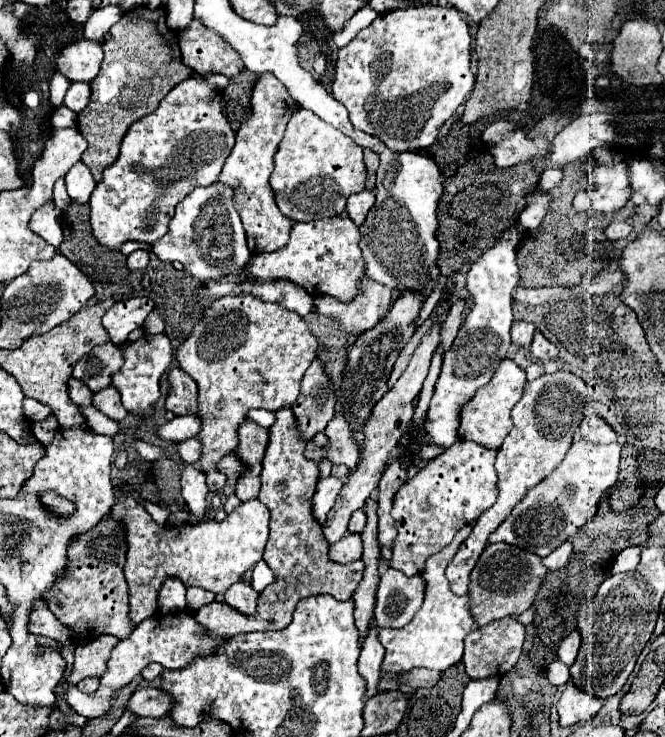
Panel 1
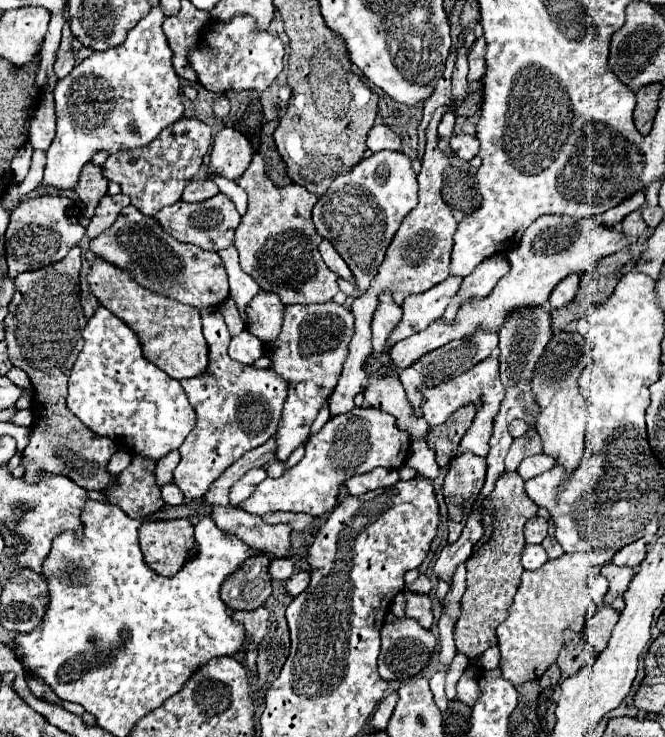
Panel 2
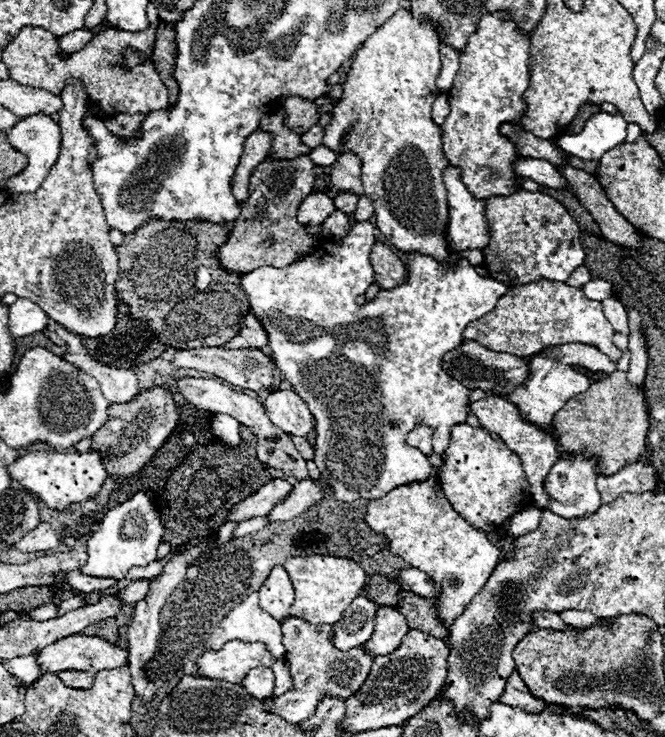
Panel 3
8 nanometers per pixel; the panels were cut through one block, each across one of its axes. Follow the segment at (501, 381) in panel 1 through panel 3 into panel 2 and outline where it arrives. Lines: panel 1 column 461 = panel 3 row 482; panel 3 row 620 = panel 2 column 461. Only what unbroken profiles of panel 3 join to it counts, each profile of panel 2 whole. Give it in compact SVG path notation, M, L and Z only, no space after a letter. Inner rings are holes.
M486 358L486 360L478 362L470 372L466 372L458 378L450 378L442 384L420 386L420 394L422 394L422 418L430 426L442 424L460 406L476 404L476 418L474 418L472 426L468 428L468 432L462 438L460 452L474 452L476 456L486 456L488 454L488 440L490 440L490 434L492 434L492 422L494 422L494 416L498 414L500 402L504 398L504 386L500 382L498 360L496 358Z

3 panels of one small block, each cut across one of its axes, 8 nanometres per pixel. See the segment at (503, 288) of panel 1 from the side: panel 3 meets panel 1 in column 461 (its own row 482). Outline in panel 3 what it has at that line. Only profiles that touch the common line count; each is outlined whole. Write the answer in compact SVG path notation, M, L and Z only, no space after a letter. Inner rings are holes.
M350 214L348 220L350 232L342 242L320 242L320 248L314 248L308 258L296 264L286 268L262 266L244 274L242 280L242 288L250 300L250 312L262 316L262 324L268 332L268 346L282 376L292 384L302 400L310 404L310 410L316 416L314 462L320 468L322 480L332 488L330 494L342 502L382 498L402 484L438 478L438 468L434 468L428 458L418 458L418 450L408 448L404 438L418 422L426 422L434 430L435 453L445 453L452 426L466 422L468 408L464 402L468 402L470 390L448 376L440 362L444 354L462 344L462 332L468 322L488 314L496 306L498 298L508 290L505 284L478 275L466 260L460 260L456 268L444 268L436 260L414 252L408 254L406 268L410 280L406 284L392 290L380 290L374 302L356 306L354 298L374 284L374 270L370 266L374 224L368 220L354 222L354 214ZM332 316L354 316L354 324L350 320L338 324ZM392 418L398 420L400 428L390 426Z

